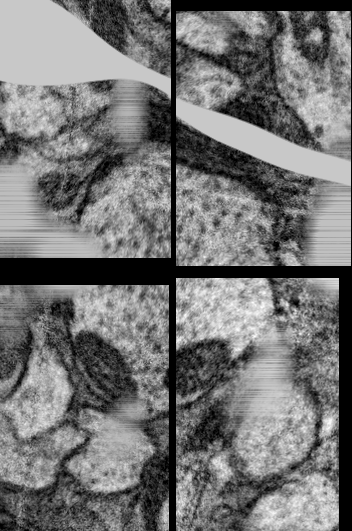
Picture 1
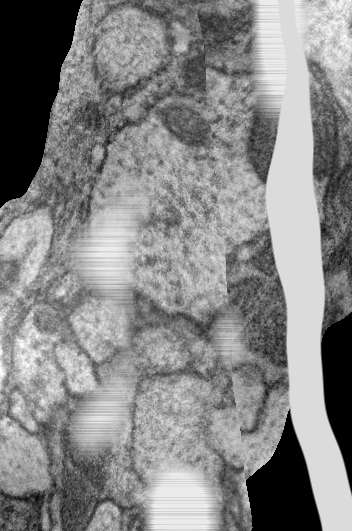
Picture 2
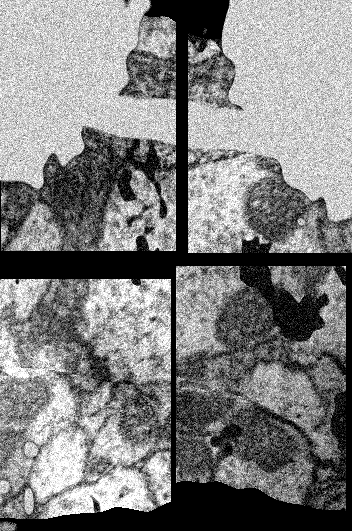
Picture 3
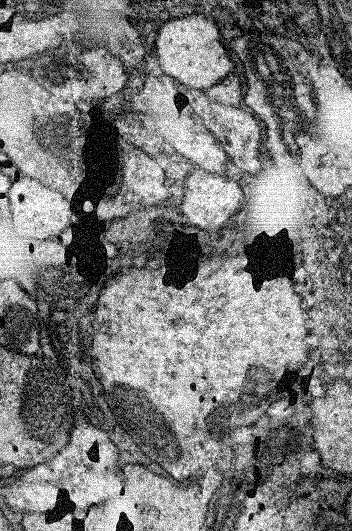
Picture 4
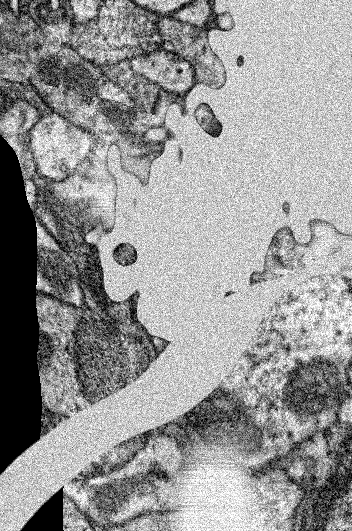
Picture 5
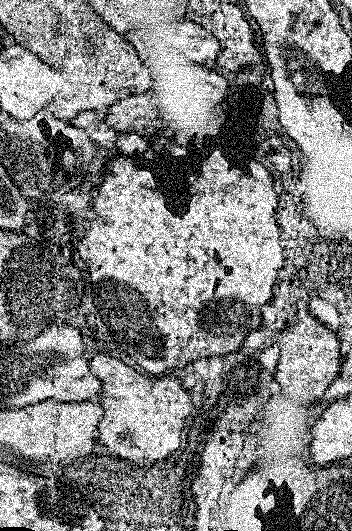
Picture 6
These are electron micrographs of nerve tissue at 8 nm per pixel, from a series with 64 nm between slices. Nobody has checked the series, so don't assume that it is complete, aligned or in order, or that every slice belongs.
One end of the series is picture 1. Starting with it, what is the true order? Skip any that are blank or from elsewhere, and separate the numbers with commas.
1, 3, 4, 5, 6, 2

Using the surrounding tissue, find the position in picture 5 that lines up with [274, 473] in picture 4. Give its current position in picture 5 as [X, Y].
[348, 490]

